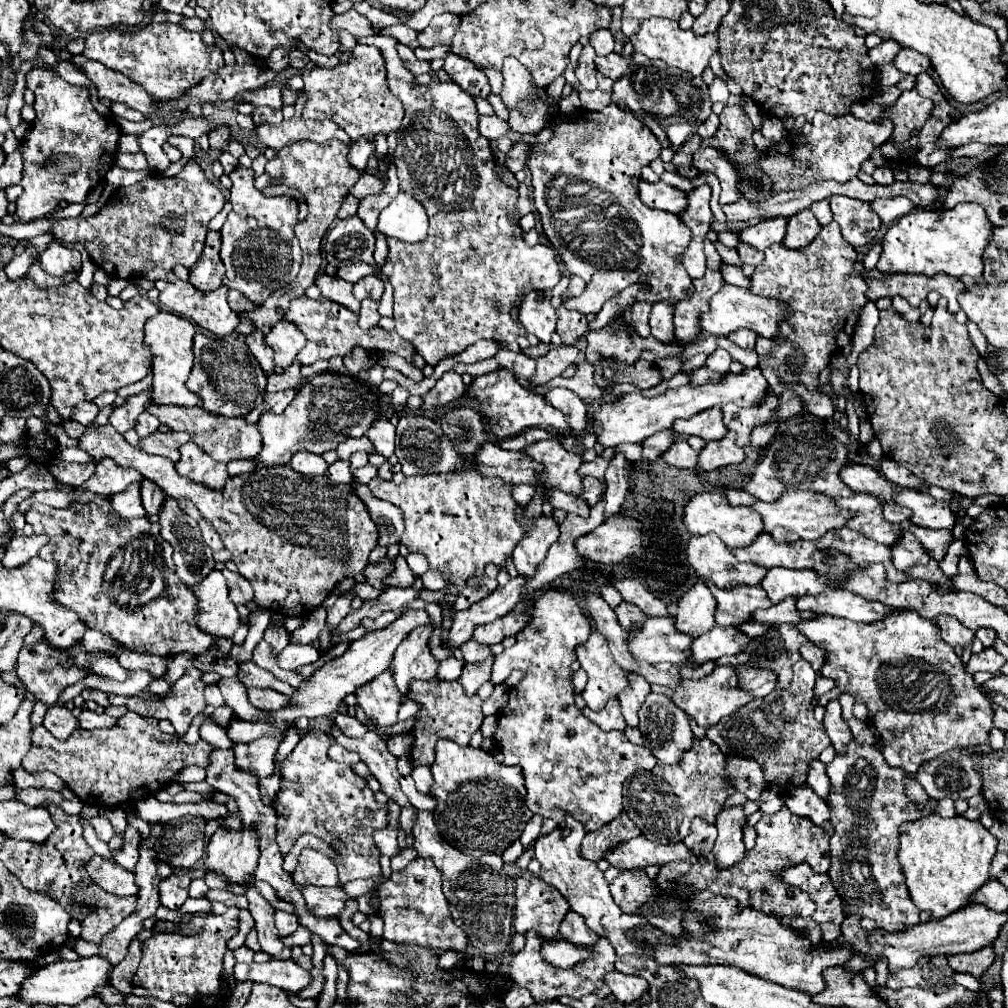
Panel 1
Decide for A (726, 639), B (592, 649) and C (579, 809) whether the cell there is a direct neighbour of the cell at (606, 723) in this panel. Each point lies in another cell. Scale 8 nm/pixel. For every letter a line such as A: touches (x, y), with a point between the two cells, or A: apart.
A: apart
B: touches (603, 706)
C: touches (598, 725)

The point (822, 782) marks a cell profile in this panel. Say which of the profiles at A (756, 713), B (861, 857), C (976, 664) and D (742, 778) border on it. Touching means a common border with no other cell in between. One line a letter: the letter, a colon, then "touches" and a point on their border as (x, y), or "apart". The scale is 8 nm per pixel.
A: touches (807, 768)
B: touches (828, 780)
C: apart
D: apart

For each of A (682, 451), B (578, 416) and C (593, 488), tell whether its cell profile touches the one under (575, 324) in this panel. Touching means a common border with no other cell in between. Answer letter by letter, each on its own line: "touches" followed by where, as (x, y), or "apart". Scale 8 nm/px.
A: apart
B: apart
C: apart

